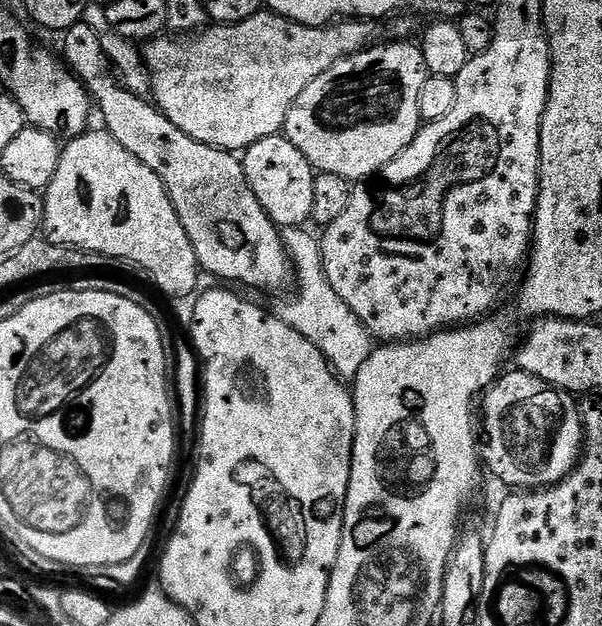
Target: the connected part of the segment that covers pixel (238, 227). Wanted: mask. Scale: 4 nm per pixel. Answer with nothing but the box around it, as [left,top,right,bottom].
[63,21,293,292]

